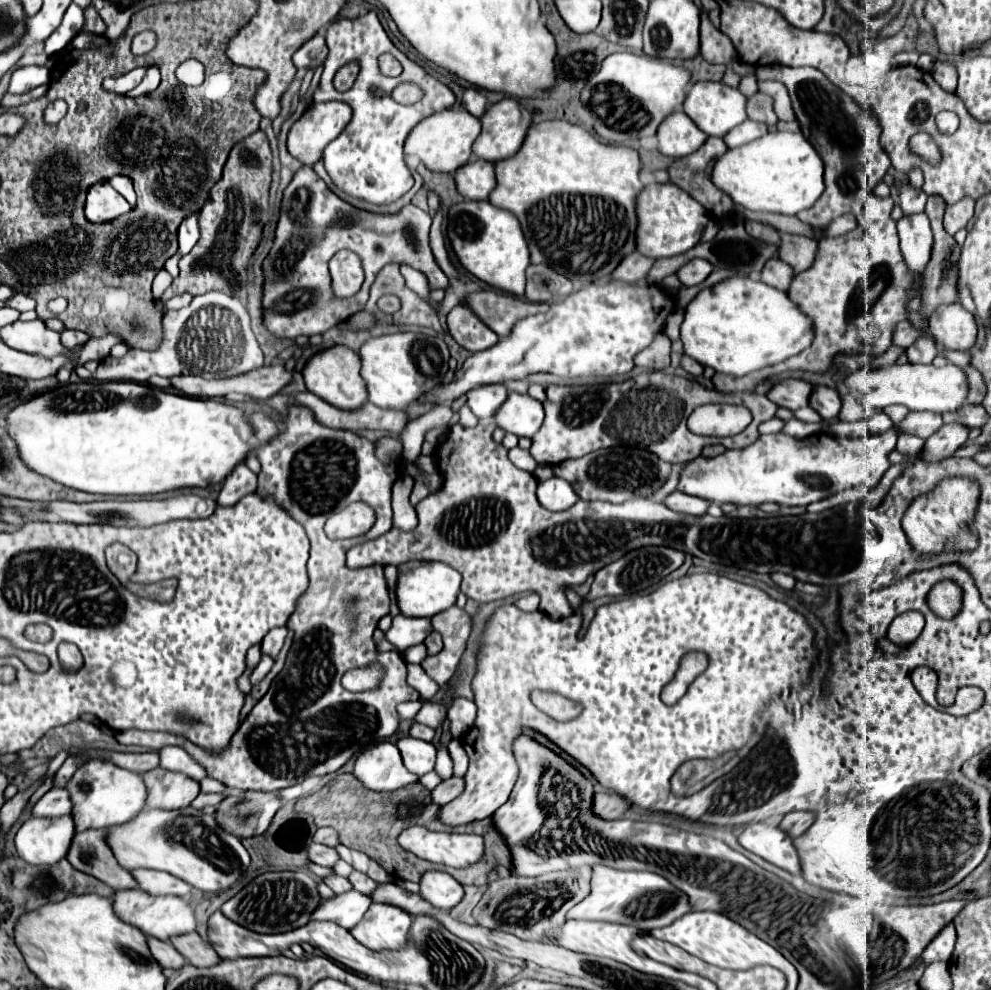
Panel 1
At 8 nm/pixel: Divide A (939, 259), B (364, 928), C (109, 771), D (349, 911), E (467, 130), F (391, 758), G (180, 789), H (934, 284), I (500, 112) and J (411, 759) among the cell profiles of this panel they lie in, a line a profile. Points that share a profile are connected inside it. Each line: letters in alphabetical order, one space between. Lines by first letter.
A H
B
C
D
E
F
G
I
J

